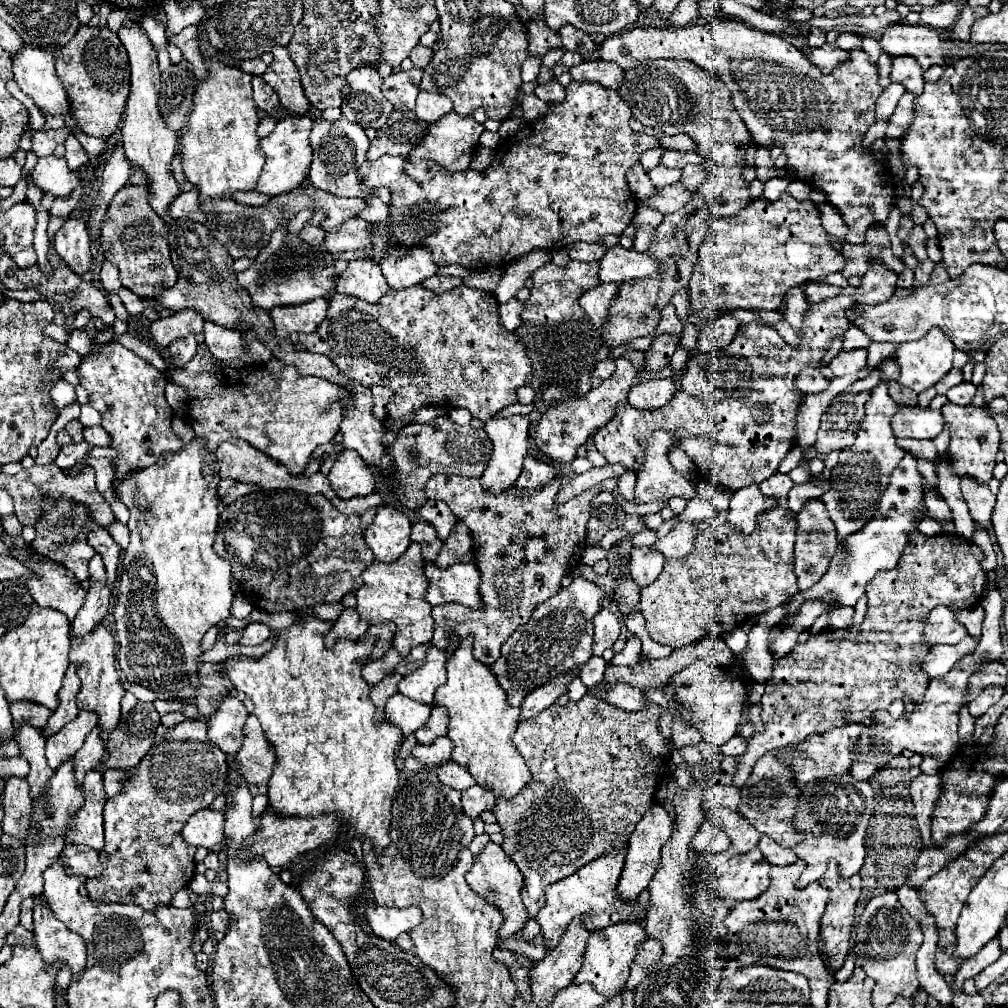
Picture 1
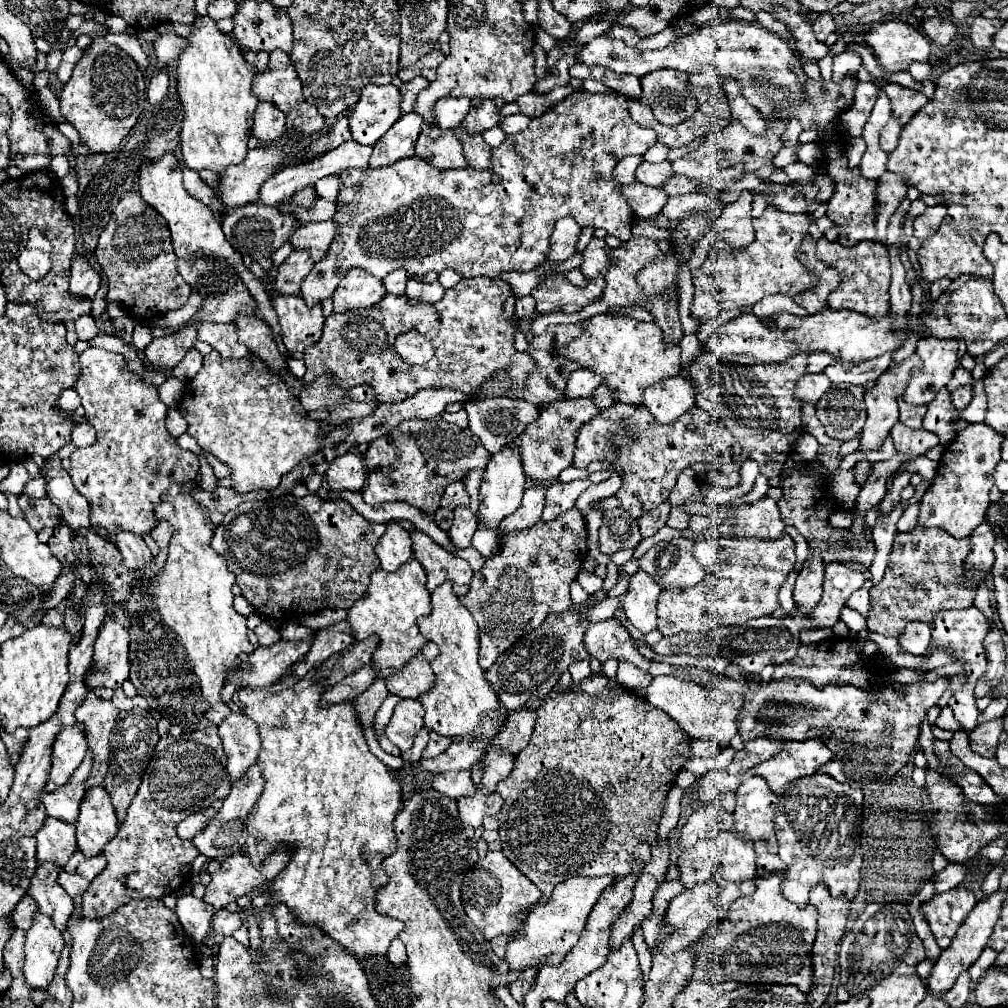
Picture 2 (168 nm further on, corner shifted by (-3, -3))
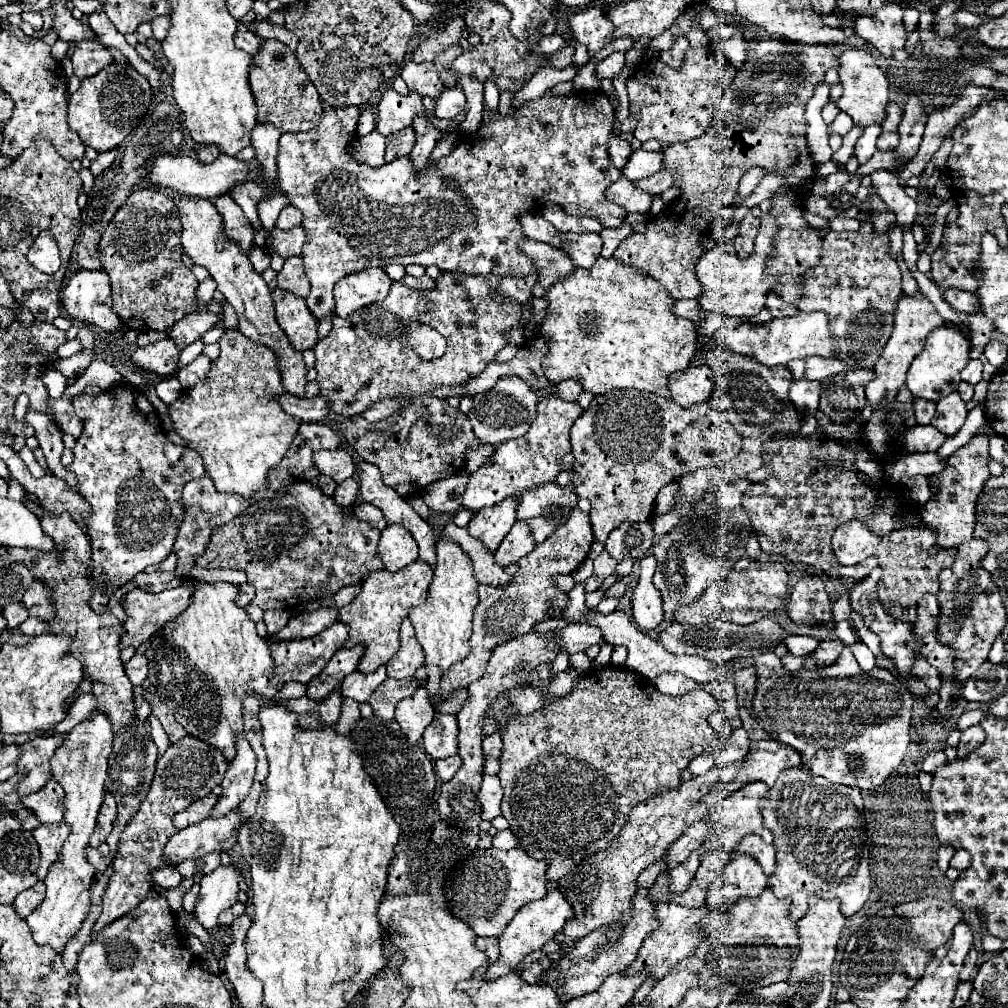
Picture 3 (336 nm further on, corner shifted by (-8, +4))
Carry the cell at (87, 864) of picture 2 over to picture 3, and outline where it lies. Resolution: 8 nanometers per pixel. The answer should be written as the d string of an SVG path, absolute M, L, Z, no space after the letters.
M100 844L98 848L86 848L86 858L94 866L96 872L104 872L108 868L108 864L112 862L110 852L108 852L108 844Z

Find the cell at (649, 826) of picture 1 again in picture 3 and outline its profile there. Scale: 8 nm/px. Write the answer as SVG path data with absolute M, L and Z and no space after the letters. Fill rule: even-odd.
M640 888L632 900L634 904L634 914L632 914L632 920L630 924L622 930L618 942L614 944L614 948L608 948L604 950L600 948L602 944L606 944L608 941L606 938L606 932L608 928L612 928L612 925L606 926L606 928L600 928L600 930L594 931L594 934L578 940L574 944L574 948L564 956L560 958L558 966L552 970L552 972L546 972L544 978L546 978L546 984L550 988L556 990L556 994L560 996L560 1002L564 1004L566 1000L574 998L574 996L582 996L582 994L588 994L588 992L594 992L600 988L600 984L610 976L610 974L616 974L620 970L624 970L626 966L630 966L634 960L636 960L636 954L644 942L644 938L656 930L656 906L650 898L650 890L648 888ZM590 954L594 954L592 962L590 962ZM558 978L562 978L562 986L558 986Z

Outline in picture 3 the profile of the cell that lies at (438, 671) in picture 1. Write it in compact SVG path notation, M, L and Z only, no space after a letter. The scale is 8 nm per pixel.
M406 618L400 626L400 652L392 656L392 660L386 664L388 676L402 680L402 678L412 678L414 672L424 664L424 652L416 640L414 628L410 620Z

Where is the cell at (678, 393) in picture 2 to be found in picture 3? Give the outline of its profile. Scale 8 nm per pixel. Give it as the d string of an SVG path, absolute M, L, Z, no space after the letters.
M690 366L668 378L668 392L672 402L690 408L696 402L706 402L714 388L712 370L708 366Z

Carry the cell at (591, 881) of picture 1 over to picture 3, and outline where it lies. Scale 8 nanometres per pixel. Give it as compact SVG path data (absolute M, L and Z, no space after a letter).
M550 888L548 894L540 900L528 902L524 908L520 908L516 912L516 916L510 920L510 924L506 926L506 930L500 934L500 958L488 966L484 980L496 980L500 976L512 974L516 970L516 966L532 952L540 950L546 942L554 940L554 936L558 932L562 932L564 924L568 920L572 920L574 916L574 908L572 904L566 900L564 892L560 888Z

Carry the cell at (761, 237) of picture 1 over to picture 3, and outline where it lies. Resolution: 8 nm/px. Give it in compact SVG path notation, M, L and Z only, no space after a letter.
M768 210L760 214L760 228L754 244L754 252L746 260L736 256L732 244L718 244L712 250L704 252L696 262L696 276L702 284L702 294L698 300L700 308L726 314L726 316L738 316L738 318L756 316L764 308L766 296L776 286L776 278L768 276L766 272L774 252L774 236L776 236L776 218Z

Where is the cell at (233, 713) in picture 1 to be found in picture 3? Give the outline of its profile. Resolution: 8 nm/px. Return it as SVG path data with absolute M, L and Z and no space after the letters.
M236 732L236 756L228 766L228 772L222 780L222 796L212 808L212 816L224 816L236 808L248 794L256 770L256 754L248 744L244 732Z

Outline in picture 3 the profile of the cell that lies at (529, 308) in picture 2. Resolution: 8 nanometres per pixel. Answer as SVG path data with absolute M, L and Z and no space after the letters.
M504 276L496 288L496 292L492 292L492 296L502 298L502 296L510 296L520 304L528 304L532 298L532 288L536 284L536 276L528 276L528 278L510 278Z

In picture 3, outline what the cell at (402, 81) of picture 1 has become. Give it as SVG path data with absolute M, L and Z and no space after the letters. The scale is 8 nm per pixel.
M406 62L402 66L400 76L404 78L404 82L408 84L410 90L418 92L420 96L438 96L444 88L444 84L440 82L436 68L432 62L424 62L424 64L416 64L416 62Z

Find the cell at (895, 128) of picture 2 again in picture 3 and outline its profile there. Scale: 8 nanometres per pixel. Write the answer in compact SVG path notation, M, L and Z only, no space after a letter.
M882 132L880 138L878 138L878 150L896 148L898 140L900 140L900 134L898 134L898 132Z

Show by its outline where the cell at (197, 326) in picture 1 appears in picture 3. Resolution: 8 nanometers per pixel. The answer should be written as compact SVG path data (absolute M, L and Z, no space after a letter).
M164 338L158 342L152 342L144 348L136 348L132 354L132 362L138 368L156 372L156 374L172 374L178 368L180 360L180 348L172 338Z

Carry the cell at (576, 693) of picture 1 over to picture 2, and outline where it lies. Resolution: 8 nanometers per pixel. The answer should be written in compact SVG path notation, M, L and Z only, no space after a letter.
M575 661L575 663L571 663L571 665L569 665L569 671L571 671L571 677L573 677L575 681L585 679L585 677L589 677L589 675L591 675L589 661Z

